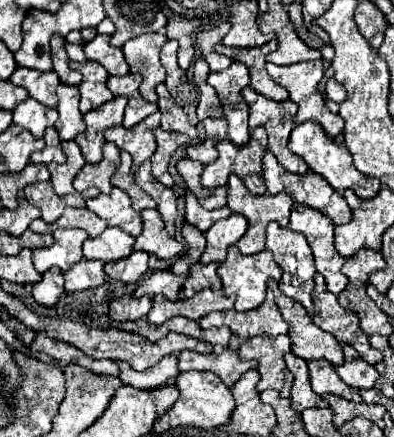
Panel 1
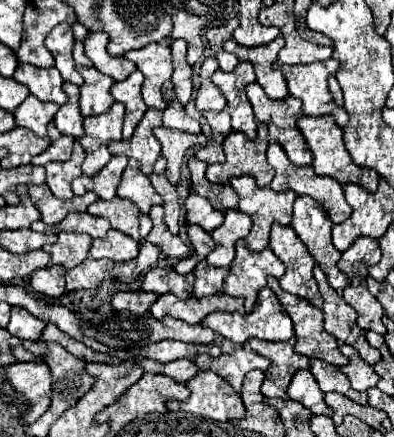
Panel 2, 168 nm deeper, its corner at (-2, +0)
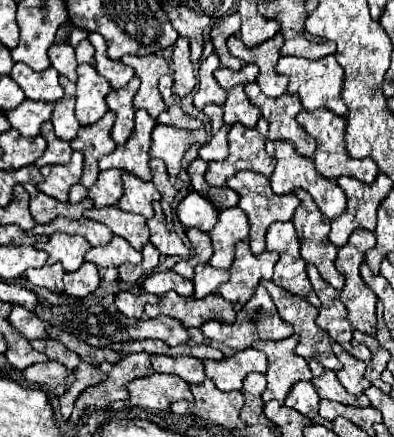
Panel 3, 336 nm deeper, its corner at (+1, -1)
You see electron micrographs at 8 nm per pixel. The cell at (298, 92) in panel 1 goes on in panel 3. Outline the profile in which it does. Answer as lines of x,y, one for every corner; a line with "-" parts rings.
332,54
326,56
326,58
320,58
320,60
306,60
306,58
298,58
298,56
282,56
278,60
276,72
282,74
282,76
288,76
288,80
290,80
288,92
296,94
300,98
304,110
328,108
328,110
336,112
338,116
348,114
348,108
340,98
342,84
344,84
344,70
340,68
340,64
336,62
336,58

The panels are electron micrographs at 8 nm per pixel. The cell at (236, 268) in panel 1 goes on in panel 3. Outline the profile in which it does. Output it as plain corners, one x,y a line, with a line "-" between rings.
248,242
236,244
236,258
230,266
230,280
218,288
218,294
234,304
246,304
262,278
272,278
272,270
278,262
276,252
262,252
254,256

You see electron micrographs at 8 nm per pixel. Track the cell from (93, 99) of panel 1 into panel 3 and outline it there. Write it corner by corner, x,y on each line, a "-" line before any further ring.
90,64
78,66
78,82
76,82
76,118
82,126
98,122
108,106
104,102
110,92
110,84
94,70

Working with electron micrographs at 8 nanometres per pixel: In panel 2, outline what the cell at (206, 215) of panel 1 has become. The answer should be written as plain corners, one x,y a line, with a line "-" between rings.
191,193
185,201
185,209
187,209
187,223
199,225
205,231
213,231
215,227
219,227
225,219
223,211
217,211
209,205
209,201
205,201
205,197
199,197
197,193

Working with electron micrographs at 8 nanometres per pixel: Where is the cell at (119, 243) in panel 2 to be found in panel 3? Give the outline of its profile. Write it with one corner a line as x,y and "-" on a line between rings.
114,236
106,246
96,246
90,248
86,252
86,262
96,264
98,268
106,268
106,266
122,266
126,262
130,264
138,264
142,260
142,254
136,252
124,238

